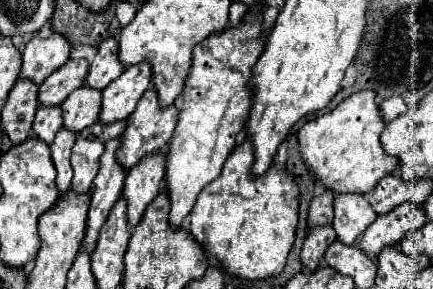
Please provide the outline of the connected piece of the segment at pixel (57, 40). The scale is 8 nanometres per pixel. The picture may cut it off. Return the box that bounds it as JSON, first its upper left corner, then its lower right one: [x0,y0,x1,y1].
[19,35,71,85]

